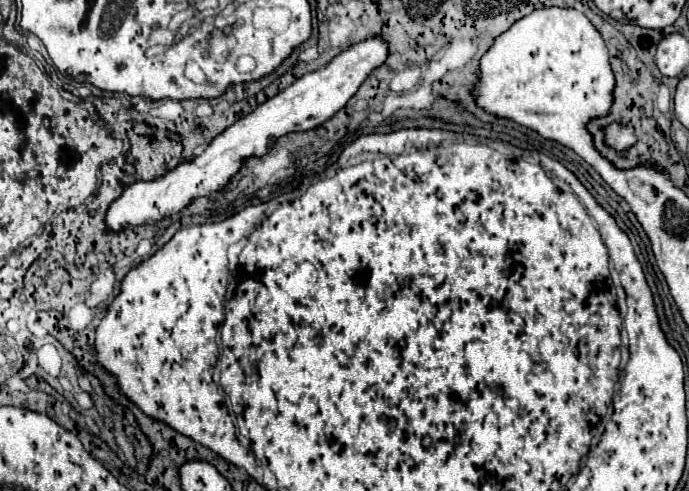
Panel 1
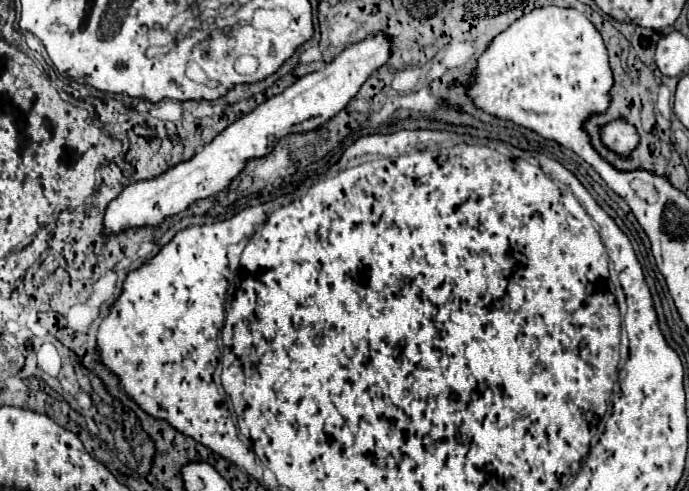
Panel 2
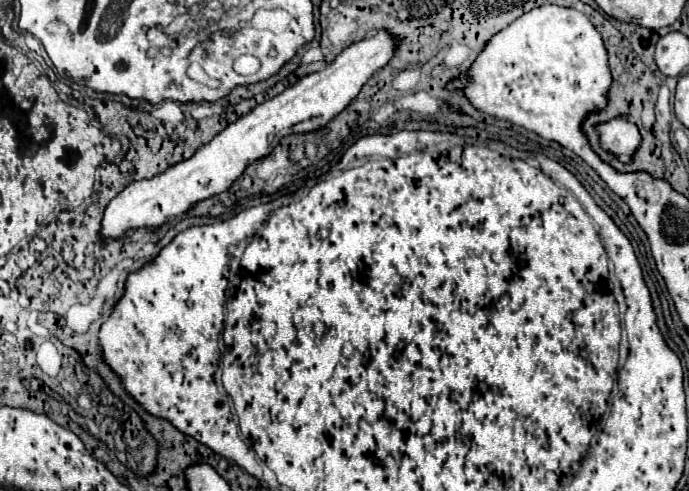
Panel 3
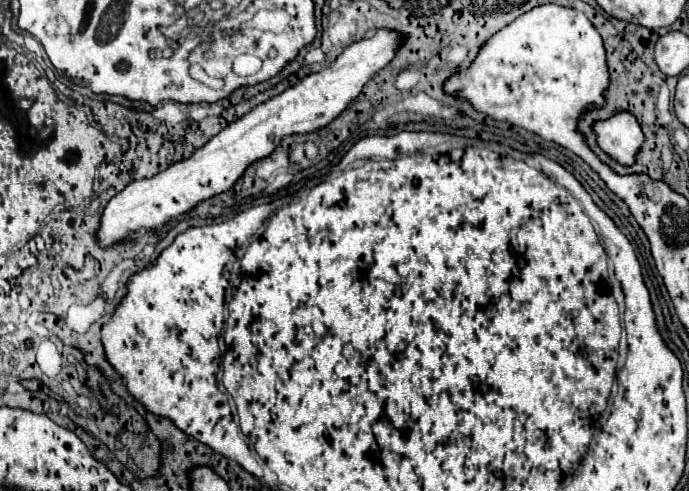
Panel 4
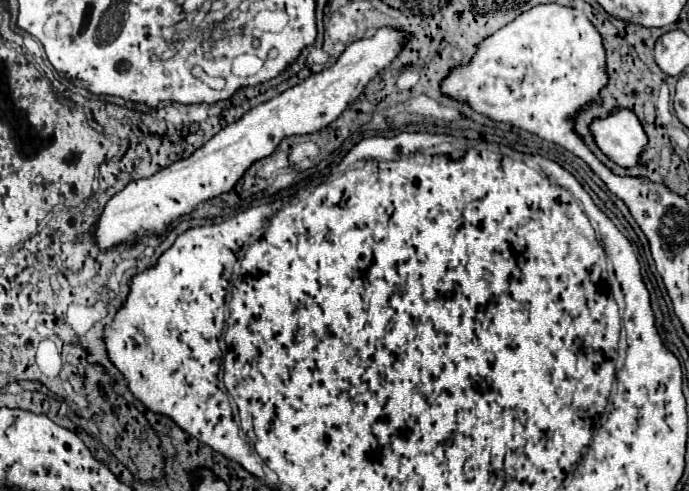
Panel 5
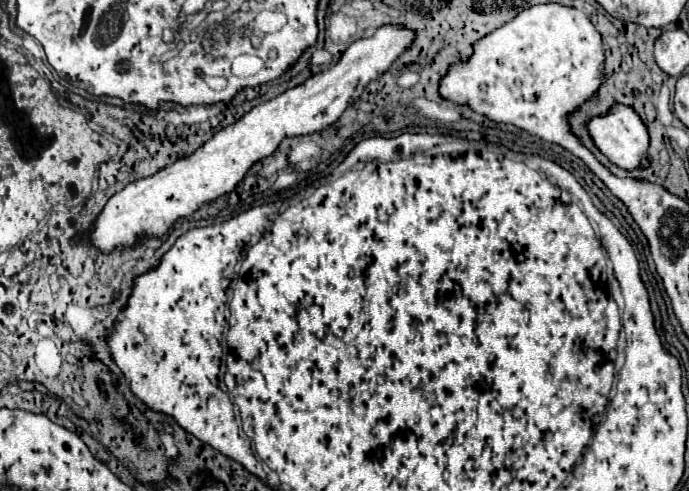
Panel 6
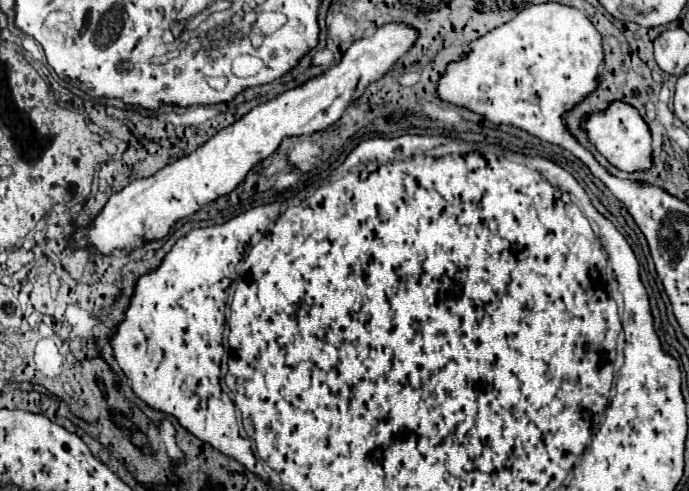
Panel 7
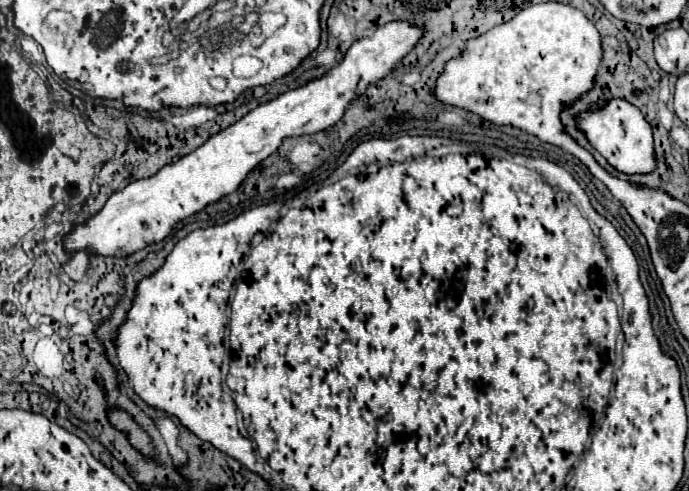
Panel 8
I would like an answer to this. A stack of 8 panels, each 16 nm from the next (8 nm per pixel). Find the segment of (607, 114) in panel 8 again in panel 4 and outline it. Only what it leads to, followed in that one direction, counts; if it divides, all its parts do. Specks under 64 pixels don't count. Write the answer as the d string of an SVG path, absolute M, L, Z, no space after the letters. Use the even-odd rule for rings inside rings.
M616 112L608 120L594 122L592 130L598 146L622 166L632 166L636 162L636 156L646 140L642 126L630 112Z

